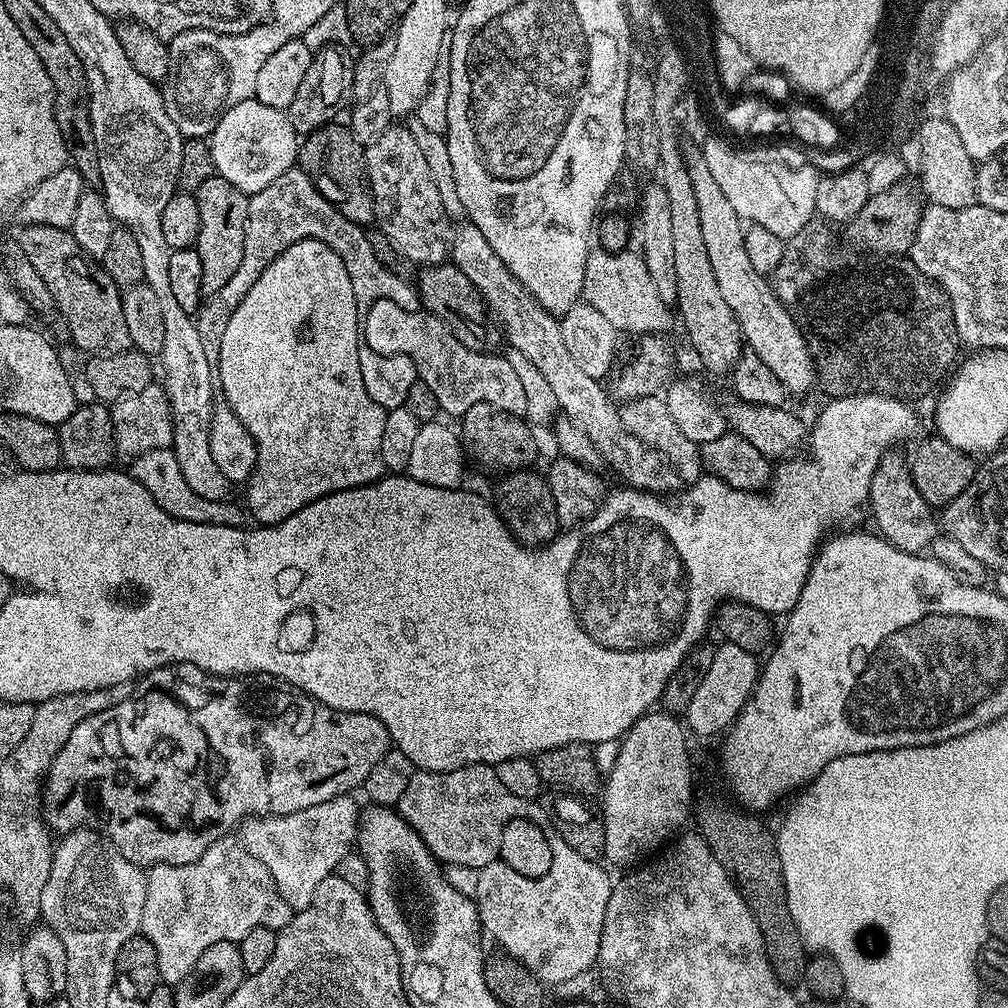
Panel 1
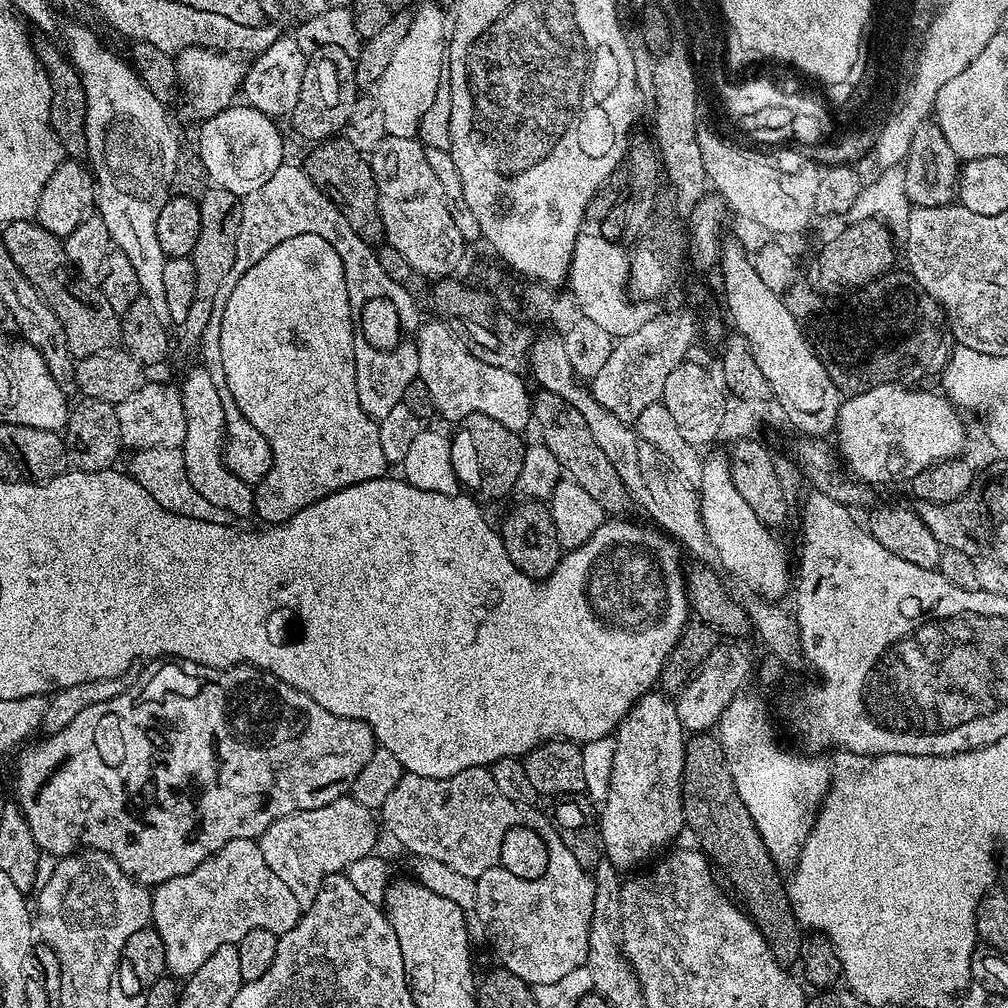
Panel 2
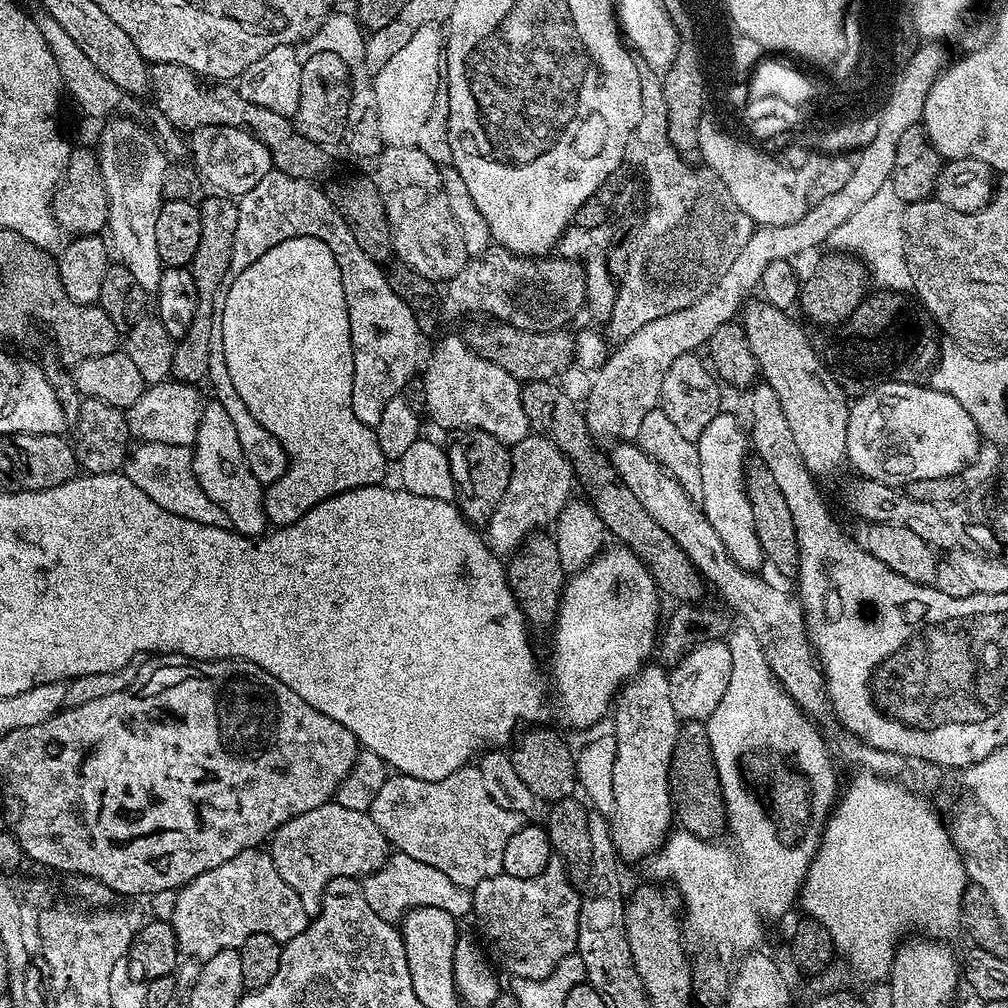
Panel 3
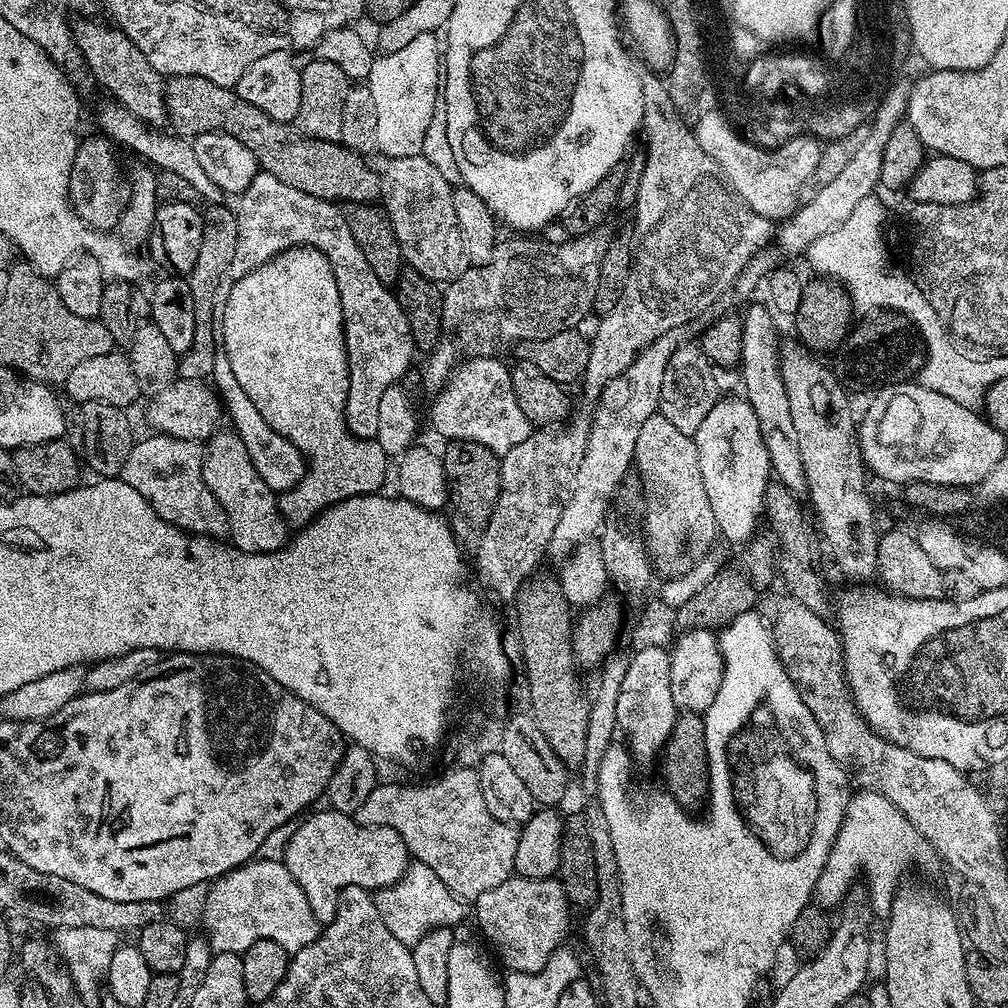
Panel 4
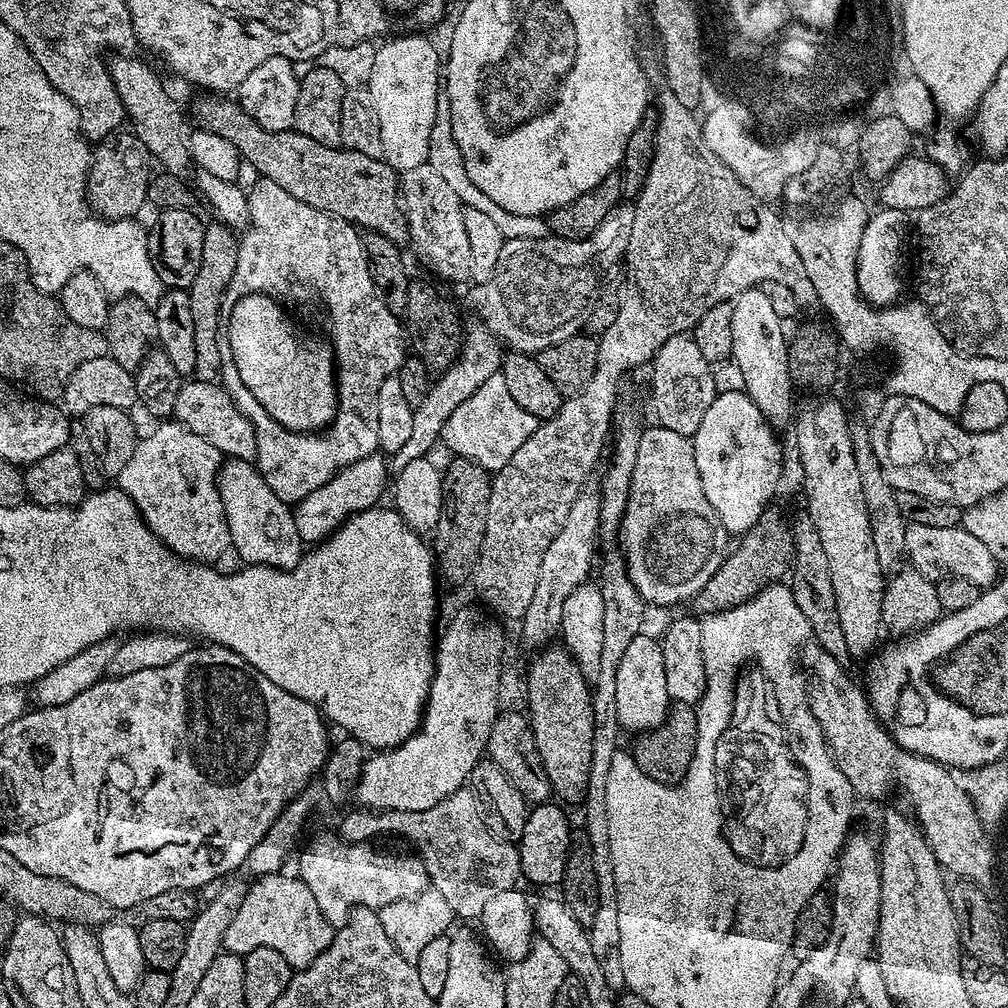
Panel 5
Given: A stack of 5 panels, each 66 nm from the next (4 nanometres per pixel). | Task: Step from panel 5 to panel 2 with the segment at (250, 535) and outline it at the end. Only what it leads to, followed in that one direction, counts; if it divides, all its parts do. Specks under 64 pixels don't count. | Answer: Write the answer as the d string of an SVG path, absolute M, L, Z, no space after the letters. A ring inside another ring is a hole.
M203 366L192 368L184 376L184 381L179 381L182 410L186 410L186 438L184 439L184 461L186 462L186 478L190 478L190 486L211 502L213 506L222 506L233 518L252 516L253 485L242 482L224 464L224 427L226 414L222 410L222 398L218 398L218 390L214 381Z

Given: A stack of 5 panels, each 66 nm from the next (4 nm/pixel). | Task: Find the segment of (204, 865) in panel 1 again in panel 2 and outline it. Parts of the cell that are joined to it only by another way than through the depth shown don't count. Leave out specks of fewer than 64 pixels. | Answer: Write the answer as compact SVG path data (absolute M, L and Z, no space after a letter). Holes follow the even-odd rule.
M238 838L226 842L222 850L218 850L206 862L199 864L190 874L182 874L178 878L170 878L166 882L155 885L152 892L151 927L158 930L162 938L162 946L166 946L166 966L173 977L184 978L194 975L198 966L206 958L210 958L217 943L240 943L250 930L270 930L277 934L290 930L300 921L302 910L298 906L298 898L290 891L290 886L266 866L266 858L262 858L262 850L256 840Z

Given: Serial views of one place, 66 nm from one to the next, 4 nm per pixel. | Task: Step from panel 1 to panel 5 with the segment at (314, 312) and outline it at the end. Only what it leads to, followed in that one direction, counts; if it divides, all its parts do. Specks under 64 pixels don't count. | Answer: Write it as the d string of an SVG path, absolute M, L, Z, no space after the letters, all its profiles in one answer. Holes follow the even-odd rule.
M243 299L240 308L234 309L232 315L232 336L228 339L232 351L234 366L238 366L238 378L258 398L262 406L266 406L266 414L274 418L291 432L316 434L327 429L336 418L336 402L338 387L332 382L332 364L328 364L328 351L320 348L317 340L300 340L284 320L280 320L280 312L272 308L268 300ZM373 454L346 466L336 472L330 482L318 486L318 490L310 490L306 498L302 498L296 505L292 517L294 526L298 526L298 534L305 542L319 542L327 540L332 533L337 532L354 514L367 508L377 507L384 496L384 491L390 488L389 465L384 465L385 457Z

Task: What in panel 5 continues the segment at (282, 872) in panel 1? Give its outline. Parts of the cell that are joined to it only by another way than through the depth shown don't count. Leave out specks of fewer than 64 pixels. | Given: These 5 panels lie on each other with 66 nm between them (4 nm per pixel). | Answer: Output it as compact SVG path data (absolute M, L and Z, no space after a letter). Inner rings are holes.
M333 834L314 837L301 854L298 879L310 886L310 894L314 894L318 910L322 910L322 918L330 922L333 930L341 928L357 906L379 910L390 906L390 902L412 900L429 891L430 877L419 856L395 856L376 846L372 842L349 844Z

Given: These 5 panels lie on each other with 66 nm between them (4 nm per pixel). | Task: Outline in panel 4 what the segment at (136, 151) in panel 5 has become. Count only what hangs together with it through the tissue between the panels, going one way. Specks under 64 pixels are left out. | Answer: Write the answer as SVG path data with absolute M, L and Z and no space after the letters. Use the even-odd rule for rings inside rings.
M103 134L88 136L79 141L74 154L74 166L70 170L70 186L68 187L68 199L72 209L84 219L89 228L95 228L97 232L111 233L119 229L120 219L124 213L124 201L126 199L126 176L120 173L120 160L116 157L117 145Z

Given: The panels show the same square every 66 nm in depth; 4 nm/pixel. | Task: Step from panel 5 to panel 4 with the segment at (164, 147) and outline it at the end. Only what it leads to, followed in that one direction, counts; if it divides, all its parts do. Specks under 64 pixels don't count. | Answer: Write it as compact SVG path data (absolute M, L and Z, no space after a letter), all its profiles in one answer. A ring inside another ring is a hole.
M80 20L71 25L72 40L80 51L80 59L94 75L100 79L100 84L109 92L111 99L117 104L126 106L130 114L144 121L149 126L163 125L168 119L168 111L164 105L165 81L146 62L146 54L134 46L134 42L121 28L111 23L99 24L96 20Z

